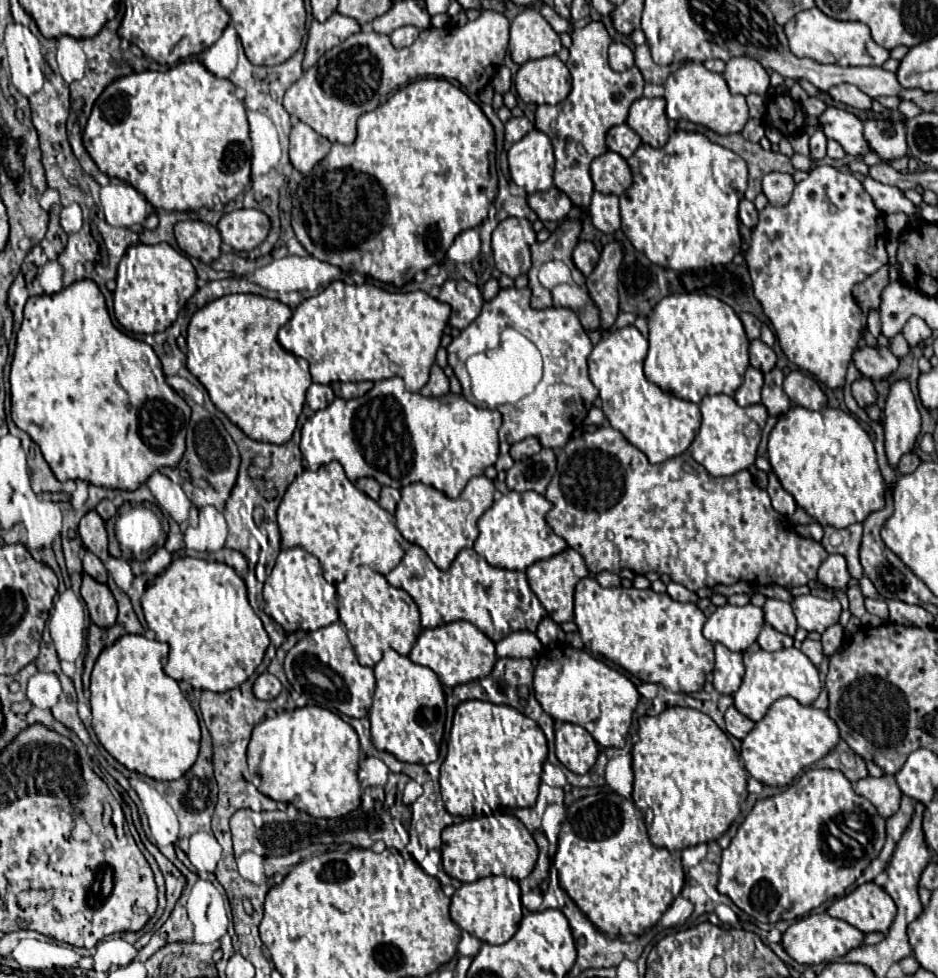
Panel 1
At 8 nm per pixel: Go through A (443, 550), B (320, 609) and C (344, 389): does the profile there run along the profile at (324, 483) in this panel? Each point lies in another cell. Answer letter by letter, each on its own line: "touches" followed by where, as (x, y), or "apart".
A: touches (397, 528)
B: touches (315, 557)
C: apart

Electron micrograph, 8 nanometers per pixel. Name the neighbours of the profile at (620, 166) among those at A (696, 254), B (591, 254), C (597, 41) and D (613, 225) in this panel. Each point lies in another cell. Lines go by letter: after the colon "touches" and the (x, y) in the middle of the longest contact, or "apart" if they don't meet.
A: touches (631, 177)
B: apart
C: touches (590, 171)
D: touches (606, 193)

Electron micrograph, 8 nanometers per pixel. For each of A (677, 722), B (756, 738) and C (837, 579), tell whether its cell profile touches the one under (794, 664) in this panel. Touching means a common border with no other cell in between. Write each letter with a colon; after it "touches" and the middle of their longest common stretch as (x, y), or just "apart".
A: apart
B: touches (779, 698)
C: apart

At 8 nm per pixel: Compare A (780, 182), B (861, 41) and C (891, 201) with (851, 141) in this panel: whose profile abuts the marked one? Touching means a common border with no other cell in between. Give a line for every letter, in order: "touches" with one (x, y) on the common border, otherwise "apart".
A: apart
B: apart
C: apart

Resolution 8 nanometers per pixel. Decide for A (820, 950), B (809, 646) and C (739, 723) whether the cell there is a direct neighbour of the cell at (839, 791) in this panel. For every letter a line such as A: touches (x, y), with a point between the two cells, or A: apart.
A: touches (804, 915)
B: apart
C: apart

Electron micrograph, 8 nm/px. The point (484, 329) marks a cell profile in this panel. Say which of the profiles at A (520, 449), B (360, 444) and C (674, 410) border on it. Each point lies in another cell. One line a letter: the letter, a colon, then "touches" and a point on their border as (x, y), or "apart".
A: touches (529, 436)
B: touches (500, 426)
C: touches (588, 373)

